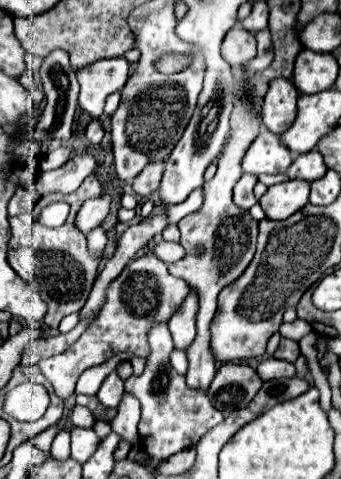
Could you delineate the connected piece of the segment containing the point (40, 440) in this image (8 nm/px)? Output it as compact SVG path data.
M57 426L49 428L49 432L41 432L33 442L35 442L45 454L49 454L49 448L51 448L51 442L53 442L55 436L57 436Z

